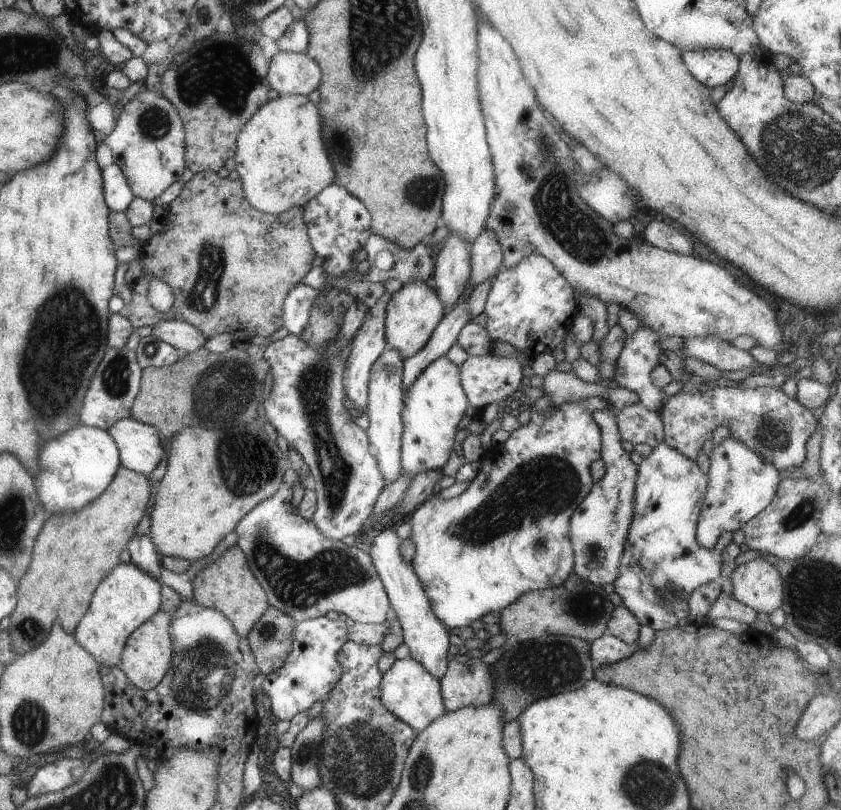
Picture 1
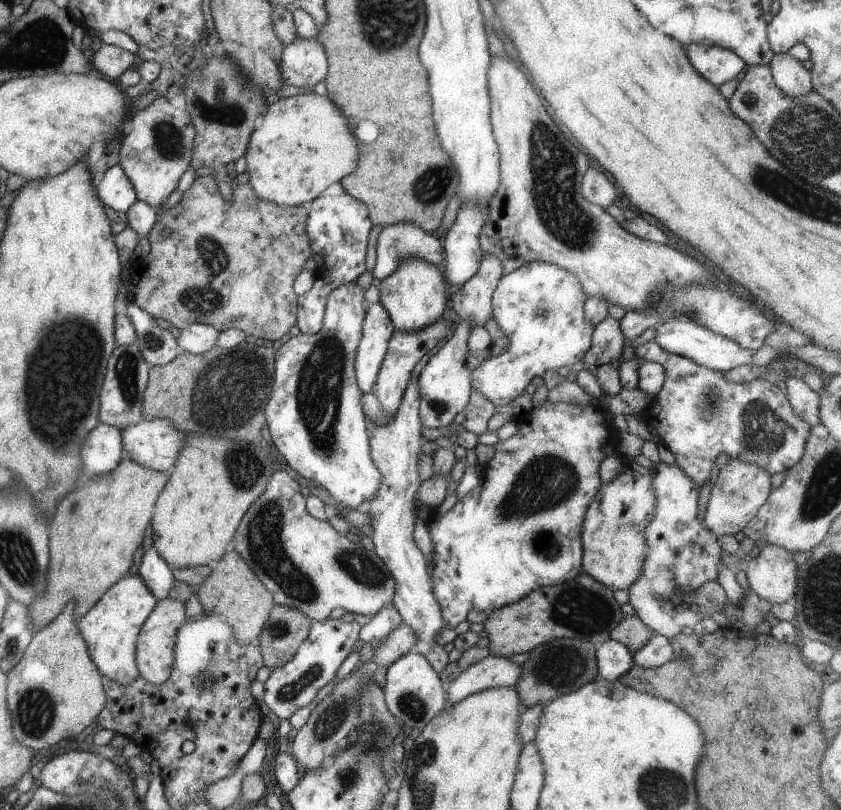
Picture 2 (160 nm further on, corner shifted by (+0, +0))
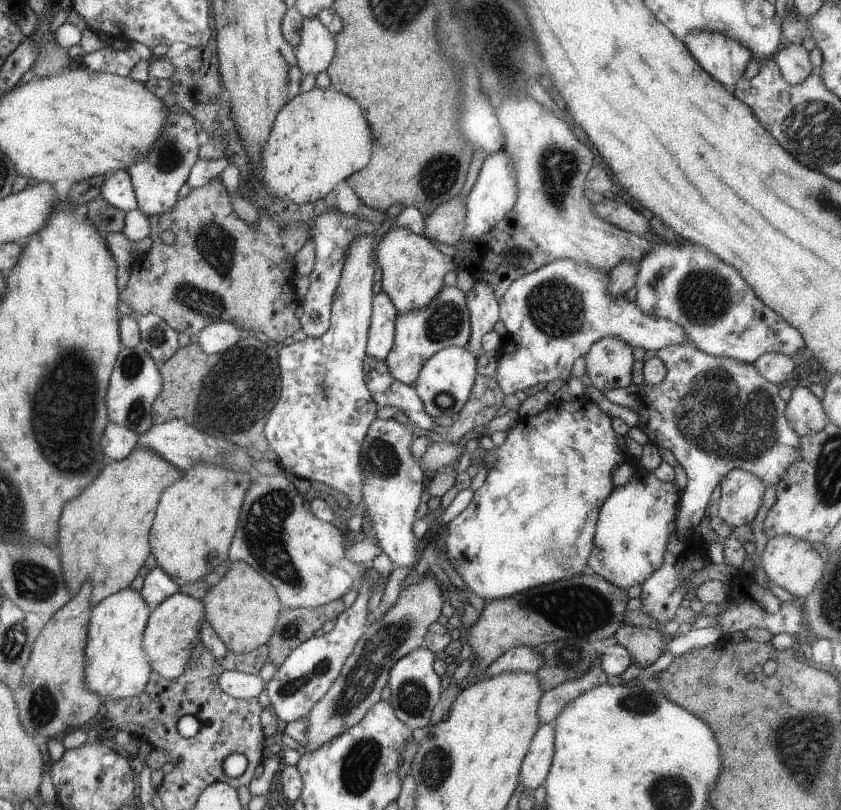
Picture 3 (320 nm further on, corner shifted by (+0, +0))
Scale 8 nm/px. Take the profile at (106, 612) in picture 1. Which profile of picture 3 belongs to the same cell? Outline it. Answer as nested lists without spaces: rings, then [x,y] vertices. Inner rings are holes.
[[[129,587],[103,598],[103,601],[89,610],[83,686],[101,696],[103,701],[107,698],[136,696],[145,689],[151,668],[145,658],[141,640],[150,615],[151,608],[141,598],[141,594]]]

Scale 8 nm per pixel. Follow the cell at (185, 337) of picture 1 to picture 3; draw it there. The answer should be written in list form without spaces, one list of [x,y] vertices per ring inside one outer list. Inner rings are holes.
[[[213,322],[197,332],[197,346],[205,354],[216,354],[238,344],[240,330],[229,322]]]

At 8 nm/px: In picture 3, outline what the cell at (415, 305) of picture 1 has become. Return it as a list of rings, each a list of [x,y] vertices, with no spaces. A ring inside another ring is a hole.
[[[405,226],[390,228],[376,248],[376,265],[381,269],[381,291],[391,300],[397,316],[429,304],[443,288],[444,276],[455,271],[452,258],[444,256],[424,236],[409,232]]]

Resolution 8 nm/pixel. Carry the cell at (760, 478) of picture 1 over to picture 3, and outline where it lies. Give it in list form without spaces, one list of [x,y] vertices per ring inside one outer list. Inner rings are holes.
[[[731,469],[720,479],[720,496],[712,507],[712,514],[719,516],[731,529],[749,525],[761,506],[765,488],[759,477],[741,469]]]

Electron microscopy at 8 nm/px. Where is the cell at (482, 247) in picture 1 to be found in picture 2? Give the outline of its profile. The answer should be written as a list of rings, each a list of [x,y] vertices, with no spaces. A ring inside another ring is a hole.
[[[482,255],[475,274],[466,280],[461,286],[451,292],[451,308],[463,321],[468,321],[471,328],[479,326],[492,316],[491,295],[502,277],[503,271],[499,260],[493,255]]]

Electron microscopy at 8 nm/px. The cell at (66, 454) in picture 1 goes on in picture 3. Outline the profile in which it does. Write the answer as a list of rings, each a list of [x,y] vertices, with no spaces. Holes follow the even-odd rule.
[[[108,423],[103,430],[103,436],[99,440],[101,454],[113,462],[127,457],[135,448],[135,433],[127,430],[125,425]]]

